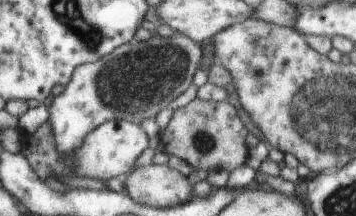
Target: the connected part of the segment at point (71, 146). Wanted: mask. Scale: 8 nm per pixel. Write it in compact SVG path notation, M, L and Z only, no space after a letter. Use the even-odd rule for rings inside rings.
M175 32L169 37L157 34L146 41L133 39L97 62L77 65L72 80L53 102L50 101L48 108L48 120L52 122L60 155L72 157L84 145L84 138L107 121L120 118L140 123L145 118L155 118L189 88L201 57L200 43L186 34Z

